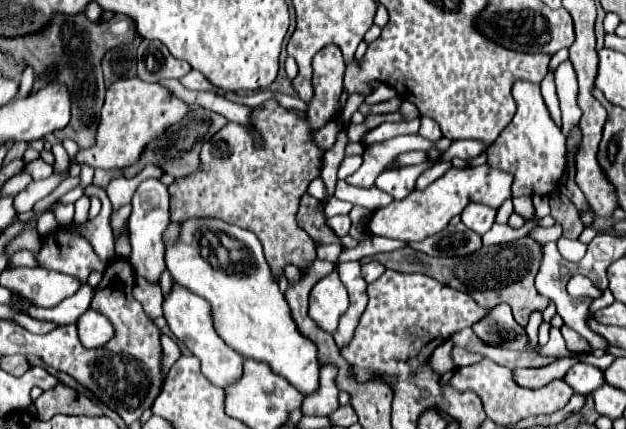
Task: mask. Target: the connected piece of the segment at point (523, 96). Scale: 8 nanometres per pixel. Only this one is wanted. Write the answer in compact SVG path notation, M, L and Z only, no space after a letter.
M515 81L513 83L513 99L517 103L517 113L511 123L501 131L495 143L489 145L487 163L491 167L513 173L513 197L533 197L533 195L549 195L549 191L557 189L557 183L565 171L565 137L561 129L551 121L545 101L541 97L541 87L531 81Z

